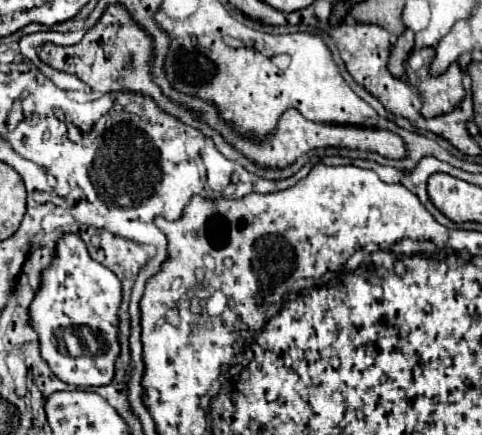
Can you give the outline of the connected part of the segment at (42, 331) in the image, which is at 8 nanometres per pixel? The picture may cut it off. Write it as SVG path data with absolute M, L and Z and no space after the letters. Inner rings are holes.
M64 233L54 247L50 267L42 271L40 289L28 309L30 325L40 339L40 355L60 381L76 387L100 387L112 381L114 359L120 353L116 317L120 299L120 279L90 257L80 235ZM86 335L94 335L96 341L88 343Z

